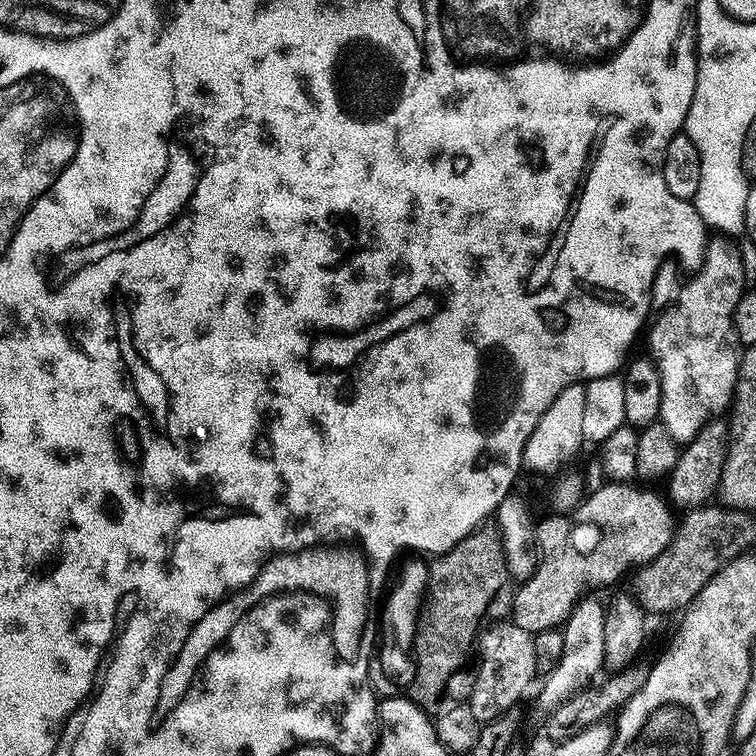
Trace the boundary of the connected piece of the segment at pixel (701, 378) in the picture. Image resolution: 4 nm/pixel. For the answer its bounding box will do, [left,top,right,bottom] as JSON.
[647,244,746,442]

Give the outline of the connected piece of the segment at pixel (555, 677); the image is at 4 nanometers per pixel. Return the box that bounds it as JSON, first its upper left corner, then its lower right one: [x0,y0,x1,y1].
[538,594,605,710]

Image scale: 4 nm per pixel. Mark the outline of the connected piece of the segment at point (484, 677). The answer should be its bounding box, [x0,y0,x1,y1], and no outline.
[468,620,538,722]

